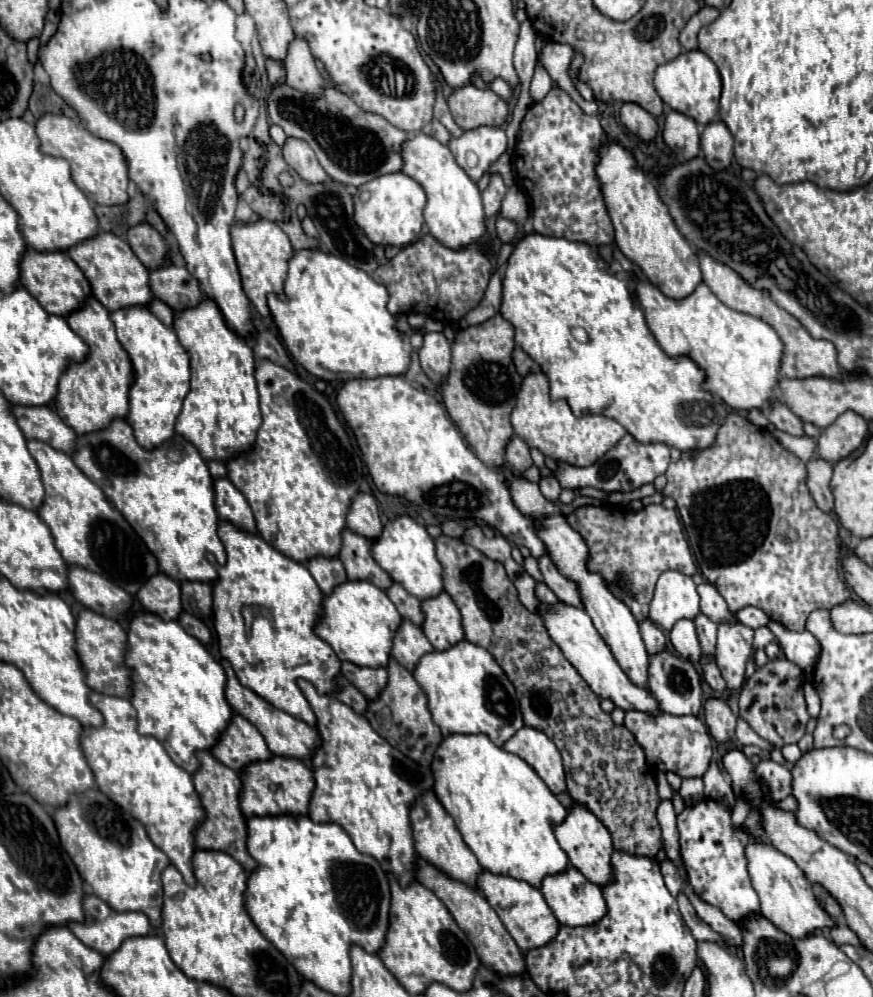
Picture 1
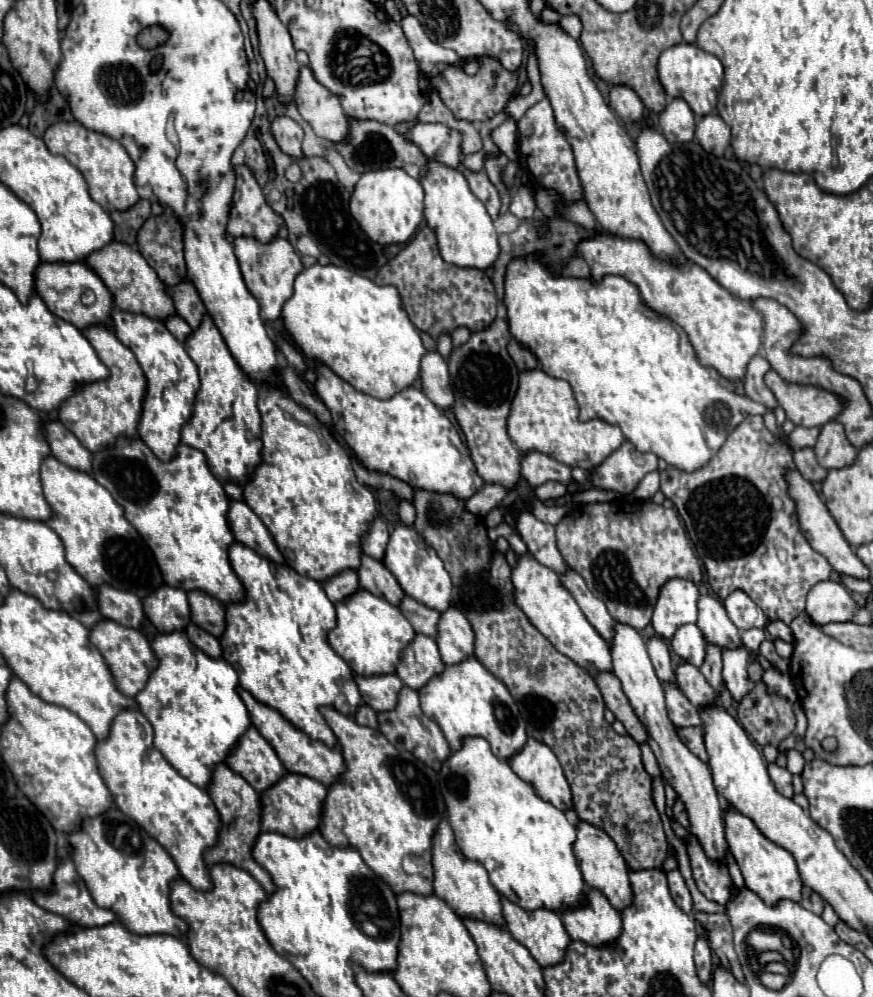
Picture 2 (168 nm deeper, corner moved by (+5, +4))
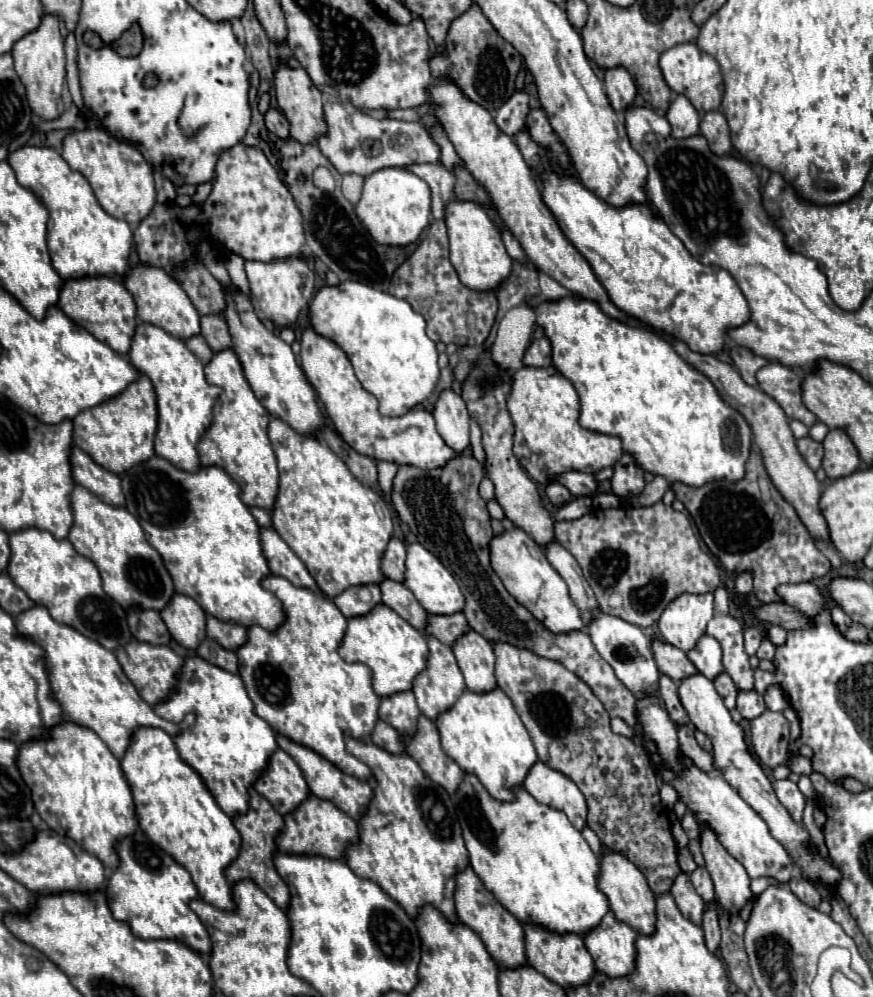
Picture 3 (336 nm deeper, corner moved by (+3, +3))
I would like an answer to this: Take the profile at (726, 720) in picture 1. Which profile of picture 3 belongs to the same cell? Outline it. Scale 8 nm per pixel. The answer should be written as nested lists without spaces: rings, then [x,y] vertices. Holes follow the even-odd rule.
[[[653,641],[651,647],[655,653],[655,661],[657,661],[659,671],[669,675],[675,683],[683,681],[683,677],[691,677],[691,673],[697,673],[695,665],[689,661],[685,651],[677,649],[669,643],[659,643],[659,641]]]

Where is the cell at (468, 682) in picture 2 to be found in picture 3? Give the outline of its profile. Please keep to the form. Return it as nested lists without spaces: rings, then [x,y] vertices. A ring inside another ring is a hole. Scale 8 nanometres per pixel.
[[[465,689],[459,701],[435,719],[443,751],[463,769],[479,777],[491,797],[511,801],[511,789],[521,785],[531,765],[537,761],[531,737],[517,715],[511,699],[499,689],[475,693]]]

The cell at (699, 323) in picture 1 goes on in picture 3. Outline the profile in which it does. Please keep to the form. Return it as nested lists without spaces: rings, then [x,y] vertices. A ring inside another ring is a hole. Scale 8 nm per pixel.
[[[545,173],[541,193],[565,237],[587,259],[593,273],[605,287],[609,299],[613,299],[613,303],[623,313],[643,321],[653,329],[659,329],[665,335],[673,335],[691,351],[697,351],[701,355],[721,353],[727,333],[749,321],[751,311],[733,277],[725,269],[709,267],[693,259],[691,253],[683,247],[681,239],[677,239],[665,225],[665,221],[657,217],[647,205],[629,205],[623,209],[615,209],[595,197],[589,189],[585,189],[579,179],[561,173]]]

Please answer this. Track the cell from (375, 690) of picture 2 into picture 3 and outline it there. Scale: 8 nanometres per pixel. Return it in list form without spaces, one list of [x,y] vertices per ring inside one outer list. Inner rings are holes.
[[[399,691],[389,697],[381,697],[379,717],[403,735],[411,735],[415,731],[419,713],[421,711],[417,707],[413,691]]]

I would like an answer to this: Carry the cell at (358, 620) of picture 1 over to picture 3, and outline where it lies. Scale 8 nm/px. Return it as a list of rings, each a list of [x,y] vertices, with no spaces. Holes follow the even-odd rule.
[[[375,605],[375,609],[371,609],[371,613],[367,613],[367,617],[351,617],[347,621],[347,631],[345,631],[343,641],[339,645],[339,655],[345,661],[367,665],[371,669],[373,691],[379,697],[387,697],[387,695],[411,689],[413,677],[419,671],[423,671],[425,661],[427,661],[427,639],[425,639],[423,633],[419,633],[415,627],[411,627],[403,617],[399,617],[391,607],[387,607],[387,605]]]

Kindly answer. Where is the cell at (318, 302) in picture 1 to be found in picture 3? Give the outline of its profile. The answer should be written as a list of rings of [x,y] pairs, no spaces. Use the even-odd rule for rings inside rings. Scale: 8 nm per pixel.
[[[359,281],[323,285],[309,301],[309,323],[315,333],[333,339],[345,351],[359,383],[377,397],[383,415],[403,415],[435,389],[439,379],[437,349],[425,333],[425,319],[407,301]]]

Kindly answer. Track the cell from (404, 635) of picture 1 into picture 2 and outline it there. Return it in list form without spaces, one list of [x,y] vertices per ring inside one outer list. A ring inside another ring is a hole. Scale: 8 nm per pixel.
[[[417,634],[409,648],[405,648],[405,652],[401,654],[397,676],[407,688],[421,690],[433,676],[439,676],[443,668],[445,664],[441,660],[435,638]]]

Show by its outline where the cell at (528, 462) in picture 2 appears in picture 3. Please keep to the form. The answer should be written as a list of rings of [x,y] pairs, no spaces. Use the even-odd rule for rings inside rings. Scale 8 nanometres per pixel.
[[[567,471],[567,473],[559,473],[559,477],[555,477],[557,483],[561,483],[563,487],[567,487],[575,497],[585,497],[585,495],[593,495],[597,491],[597,481],[593,475],[589,473],[579,473],[579,471]]]

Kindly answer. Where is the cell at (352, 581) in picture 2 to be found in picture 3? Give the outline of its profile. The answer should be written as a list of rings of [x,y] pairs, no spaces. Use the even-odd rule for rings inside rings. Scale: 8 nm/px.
[[[353,585],[353,593],[347,589],[335,597],[335,605],[345,617],[365,615],[377,603],[381,603],[379,585]]]

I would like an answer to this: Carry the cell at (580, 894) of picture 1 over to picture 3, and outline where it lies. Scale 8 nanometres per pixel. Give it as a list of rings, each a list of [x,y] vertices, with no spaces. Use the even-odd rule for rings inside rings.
[[[609,911],[595,929],[583,935],[583,943],[595,959],[595,967],[599,971],[607,973],[609,977],[623,977],[633,971],[635,937],[635,929],[615,919],[615,915]]]

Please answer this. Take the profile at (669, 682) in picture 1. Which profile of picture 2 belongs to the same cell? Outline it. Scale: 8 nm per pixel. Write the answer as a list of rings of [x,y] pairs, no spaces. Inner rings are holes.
[[[663,684],[663,690],[665,690],[669,718],[677,728],[701,724],[701,720],[697,716],[697,708],[683,696],[683,692],[677,688],[677,684]]]

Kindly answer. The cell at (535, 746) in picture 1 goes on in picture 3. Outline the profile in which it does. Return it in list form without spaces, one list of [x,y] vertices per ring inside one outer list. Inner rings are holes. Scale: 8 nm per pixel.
[[[537,761],[529,769],[523,787],[539,803],[563,811],[579,831],[585,827],[587,817],[585,797],[579,791],[579,787],[557,769],[551,769],[549,765],[543,765],[543,761]]]

